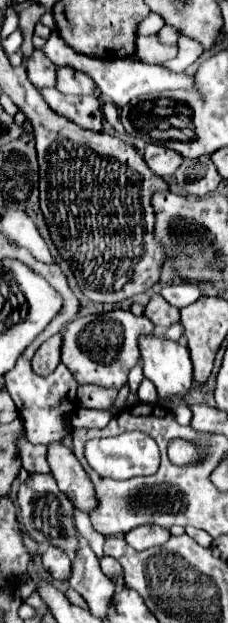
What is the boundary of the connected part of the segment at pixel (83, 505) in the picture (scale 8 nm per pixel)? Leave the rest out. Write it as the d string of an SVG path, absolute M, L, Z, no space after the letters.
M64 444L62 446L50 446L48 448L48 462L52 468L52 476L58 482L58 488L70 498L70 502L82 510L84 514L90 514L98 508L94 484L90 482L88 474Z

